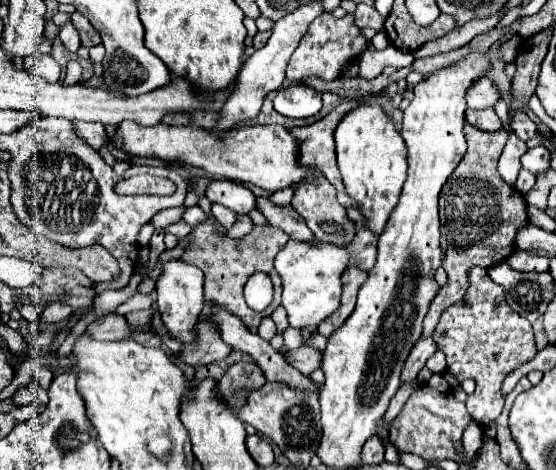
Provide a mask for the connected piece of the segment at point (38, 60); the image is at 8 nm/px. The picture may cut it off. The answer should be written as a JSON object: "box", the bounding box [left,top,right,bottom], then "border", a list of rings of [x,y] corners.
{"box":[25,53,61,81],"border":[[[37,53],[37,55],[33,55],[33,57],[27,57],[25,59],[25,69],[27,71],[31,71],[31,73],[35,73],[35,75],[41,75],[41,77],[45,77],[47,81],[59,81],[59,77],[61,77],[61,67],[59,67],[59,63],[53,59],[53,57],[49,57],[49,55],[43,55],[43,53]]]}

